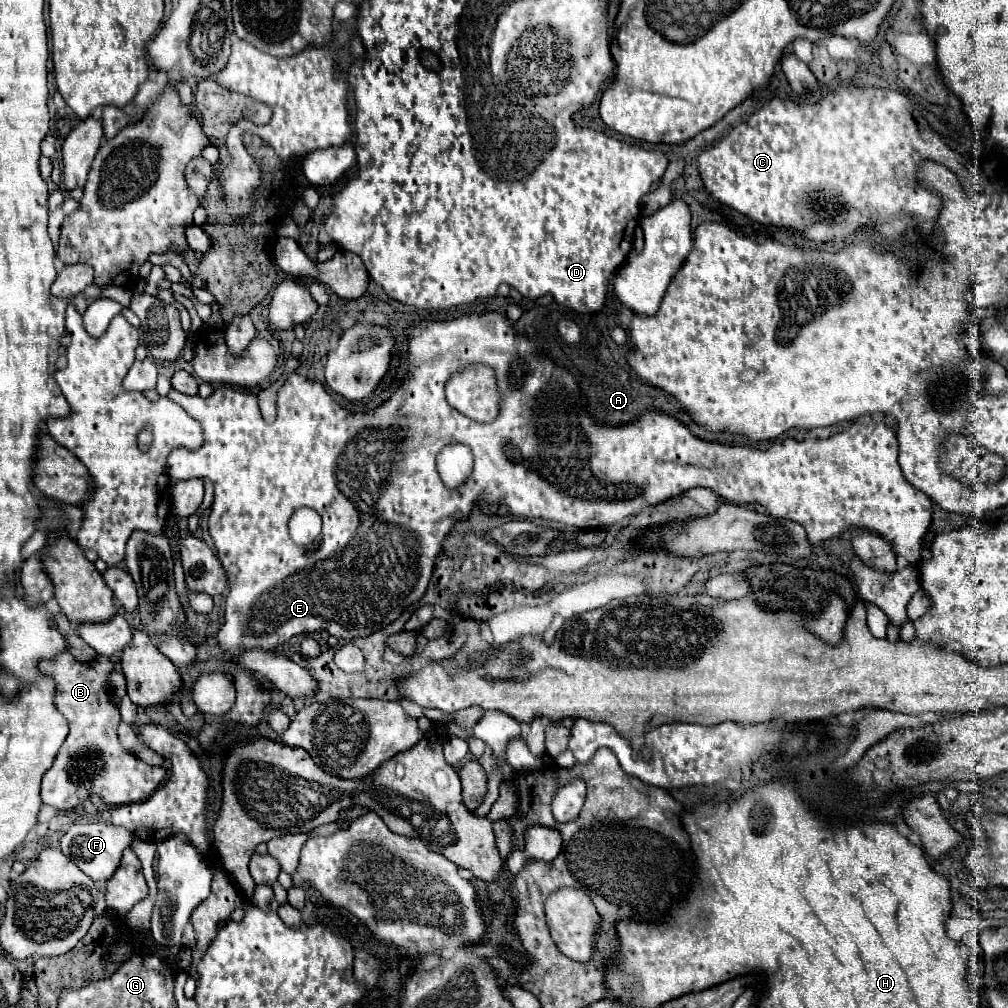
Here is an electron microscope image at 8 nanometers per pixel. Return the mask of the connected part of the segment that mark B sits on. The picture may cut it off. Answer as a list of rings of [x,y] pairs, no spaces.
[[[61,653],[55,659],[41,659],[39,669],[51,675],[55,683],[55,707],[65,715],[71,727],[69,737],[61,745],[53,767],[43,777],[43,803],[59,811],[69,811],[81,805],[93,793],[109,805],[139,803],[149,799],[167,773],[163,767],[147,765],[139,757],[127,755],[121,749],[117,737],[117,725],[121,721],[119,709],[109,701],[107,695],[107,675],[115,671],[115,665],[107,657],[97,657],[91,663],[79,663],[73,659],[73,655]]]

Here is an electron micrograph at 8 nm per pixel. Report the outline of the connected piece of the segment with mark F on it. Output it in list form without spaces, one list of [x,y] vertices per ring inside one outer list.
[[[75,823],[63,837],[61,837],[61,851],[93,881],[109,881],[117,867],[121,865],[123,851],[131,845],[133,835],[123,831],[123,827],[105,825],[105,823]]]

